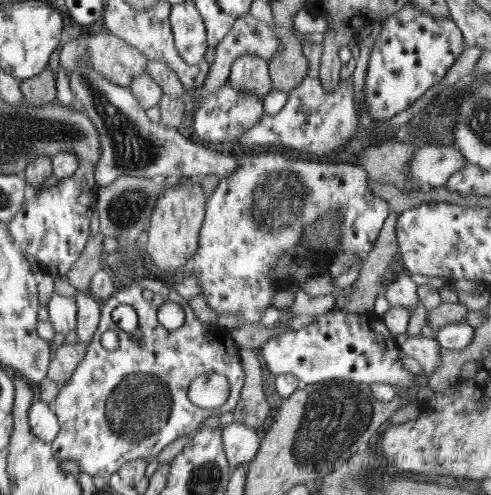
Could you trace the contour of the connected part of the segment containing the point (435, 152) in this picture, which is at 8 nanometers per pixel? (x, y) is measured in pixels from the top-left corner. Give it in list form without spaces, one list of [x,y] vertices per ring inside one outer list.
[[[424,145],[415,148],[410,166],[406,164],[406,175],[424,189],[442,186],[458,168],[464,168],[467,161],[455,145]]]

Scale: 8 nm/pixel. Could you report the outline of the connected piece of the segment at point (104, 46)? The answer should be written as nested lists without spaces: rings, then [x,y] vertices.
[[[111,32],[94,34],[88,42],[92,67],[112,83],[128,87],[136,76],[147,73],[150,59]]]

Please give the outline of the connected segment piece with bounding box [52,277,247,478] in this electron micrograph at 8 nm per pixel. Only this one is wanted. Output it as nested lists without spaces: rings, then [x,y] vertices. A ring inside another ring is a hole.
[[[155,277],[140,278],[132,284],[116,290],[109,299],[102,302],[101,317],[98,328],[92,335],[92,342],[88,344],[84,358],[74,369],[72,378],[66,379],[66,383],[59,386],[60,392],[54,400],[53,408],[59,414],[59,422],[62,426],[59,436],[56,436],[52,442],[56,460],[60,463],[67,460],[68,462],[75,462],[80,473],[109,478],[128,461],[138,459],[147,460],[147,462],[152,461],[163,448],[166,448],[174,440],[189,435],[193,430],[202,429],[202,423],[209,417],[222,416],[227,411],[234,412],[242,399],[247,373],[244,372],[244,364],[240,360],[240,348],[234,344],[230,334],[232,331],[228,328],[200,321],[192,310],[189,301],[178,294],[170,283],[165,283],[163,280]],[[166,302],[174,302],[184,307],[185,316],[182,327],[168,330],[158,322],[156,312]],[[118,304],[127,304],[136,309],[139,326],[139,330],[136,330],[137,341],[135,341],[136,336],[134,334],[118,328],[112,319],[112,310]],[[106,330],[113,330],[117,333],[119,346],[116,350],[108,351],[102,346],[101,336]],[[210,372],[226,376],[231,392],[218,410],[205,411],[195,406],[188,399],[187,394],[194,378]]]

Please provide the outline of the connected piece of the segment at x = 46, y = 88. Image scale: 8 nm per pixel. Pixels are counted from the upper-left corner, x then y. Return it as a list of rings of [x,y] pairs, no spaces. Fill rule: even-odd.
[[[44,68],[40,75],[34,75],[30,79],[23,79],[19,86],[25,102],[32,106],[46,106],[57,96],[57,81],[51,68]]]

